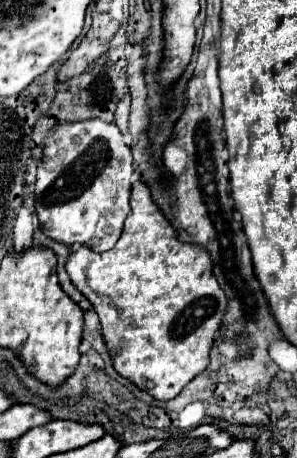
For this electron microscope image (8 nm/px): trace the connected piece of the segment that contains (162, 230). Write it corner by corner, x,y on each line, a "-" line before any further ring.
133,182
131,204
133,210
125,220
125,228
117,244
93,258
85,258
85,246
81,246
69,256
67,274
99,314
115,370
139,388
147,390
153,398
171,400
189,384
189,380
209,366
209,352
227,312
227,296
213,274
209,252
199,244
179,240
171,222
153,202
145,182

